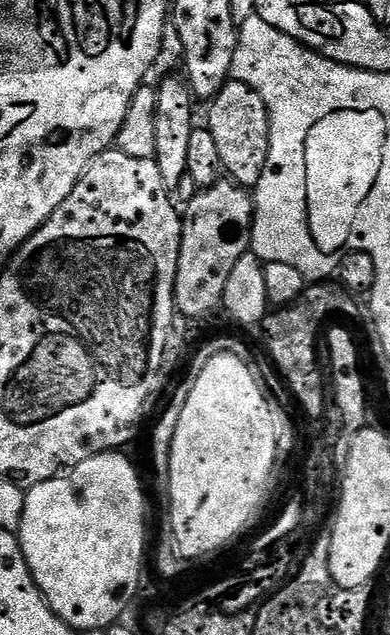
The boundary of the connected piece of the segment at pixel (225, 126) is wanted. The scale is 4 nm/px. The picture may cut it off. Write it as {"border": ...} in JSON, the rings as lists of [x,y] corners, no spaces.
{"border":[[[229,81],[211,100],[206,126],[214,141],[218,144],[220,166],[230,174],[231,182],[240,184],[245,189],[255,188],[262,177],[262,169],[266,169],[268,156],[268,110],[262,97],[248,83]]]}

